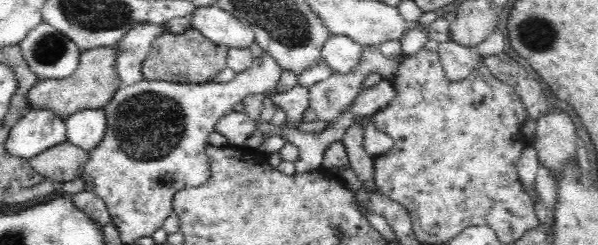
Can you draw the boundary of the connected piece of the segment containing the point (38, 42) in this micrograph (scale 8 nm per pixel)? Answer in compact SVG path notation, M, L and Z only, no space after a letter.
M44 22L32 29L19 46L40 80L72 75L81 52L72 40Z

